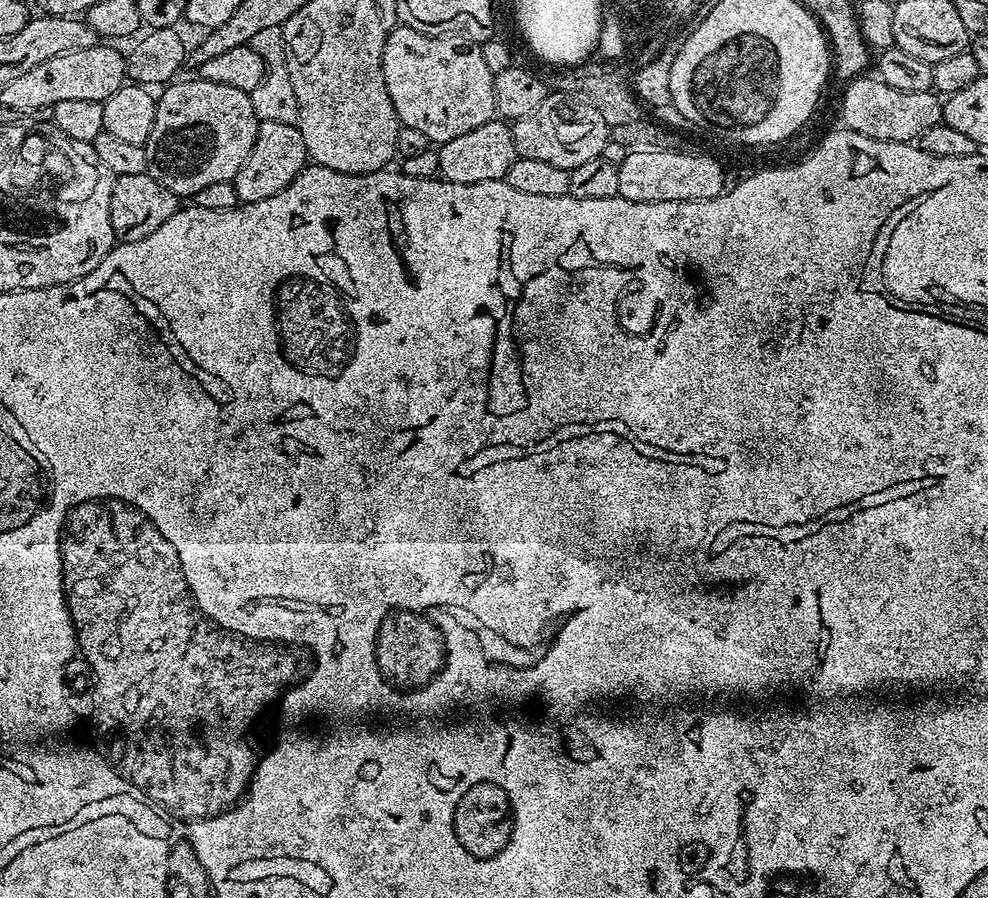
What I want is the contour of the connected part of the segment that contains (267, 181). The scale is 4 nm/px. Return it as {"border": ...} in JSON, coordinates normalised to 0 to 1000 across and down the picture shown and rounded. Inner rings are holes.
{"border":[[[264,134],[257,167],[253,167],[253,176],[245,180],[245,189],[241,189],[239,197],[234,200],[240,224],[243,227],[252,227],[265,225],[265,220],[277,220],[277,216],[289,212],[289,207],[298,203],[300,195],[310,186],[313,178],[310,158],[300,138]]]}

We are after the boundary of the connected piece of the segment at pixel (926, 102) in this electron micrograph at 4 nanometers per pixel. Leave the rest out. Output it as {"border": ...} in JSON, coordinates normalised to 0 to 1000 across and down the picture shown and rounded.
{"border":[[[883,82],[857,90],[853,98],[849,137],[868,149],[877,149],[877,154],[922,160],[930,157],[941,140],[952,137],[955,127],[952,108],[946,101],[905,100],[905,96],[897,96],[897,91]]]}

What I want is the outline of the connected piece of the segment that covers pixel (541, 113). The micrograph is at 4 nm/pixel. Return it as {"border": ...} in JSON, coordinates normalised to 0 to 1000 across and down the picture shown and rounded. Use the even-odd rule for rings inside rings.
{"border":[[[562,100],[556,101],[549,118],[545,118],[540,127],[532,127],[532,131],[517,135],[516,141],[523,174],[558,180],[561,185],[576,189],[589,185],[589,180],[597,180],[597,176],[609,174],[613,158],[617,155],[615,138],[609,127],[601,122],[601,118],[589,114],[582,106]]]}

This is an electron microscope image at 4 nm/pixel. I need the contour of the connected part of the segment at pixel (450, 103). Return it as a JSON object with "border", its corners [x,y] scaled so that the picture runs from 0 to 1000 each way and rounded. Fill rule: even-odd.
{"border":[[[408,29],[398,30],[389,42],[387,78],[401,129],[408,141],[431,149],[441,163],[502,129],[500,82],[492,75],[485,52],[470,53],[470,49],[471,41],[465,38],[436,40]]]}

